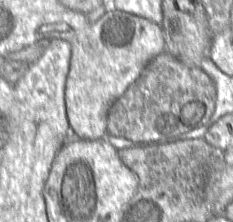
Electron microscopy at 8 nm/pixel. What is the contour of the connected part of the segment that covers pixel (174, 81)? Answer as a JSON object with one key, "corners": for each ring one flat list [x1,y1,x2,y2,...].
{"corners":[[164,51,146,65,138,79,111,105,107,134,133,142,158,142,174,138,207,123,215,110,216,97,215,84,201,67,188,66]]}

